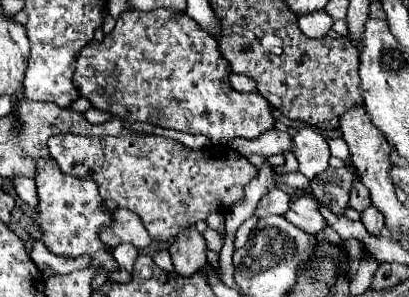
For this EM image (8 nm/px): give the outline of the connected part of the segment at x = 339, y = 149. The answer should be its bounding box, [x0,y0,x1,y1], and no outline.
[329,137,349,161]

